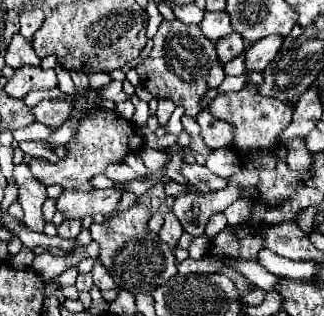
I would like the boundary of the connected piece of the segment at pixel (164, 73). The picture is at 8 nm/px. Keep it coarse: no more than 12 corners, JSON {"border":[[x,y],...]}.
{"border":[[163,20],[135,68],[153,98],[201,112],[215,44]]}

